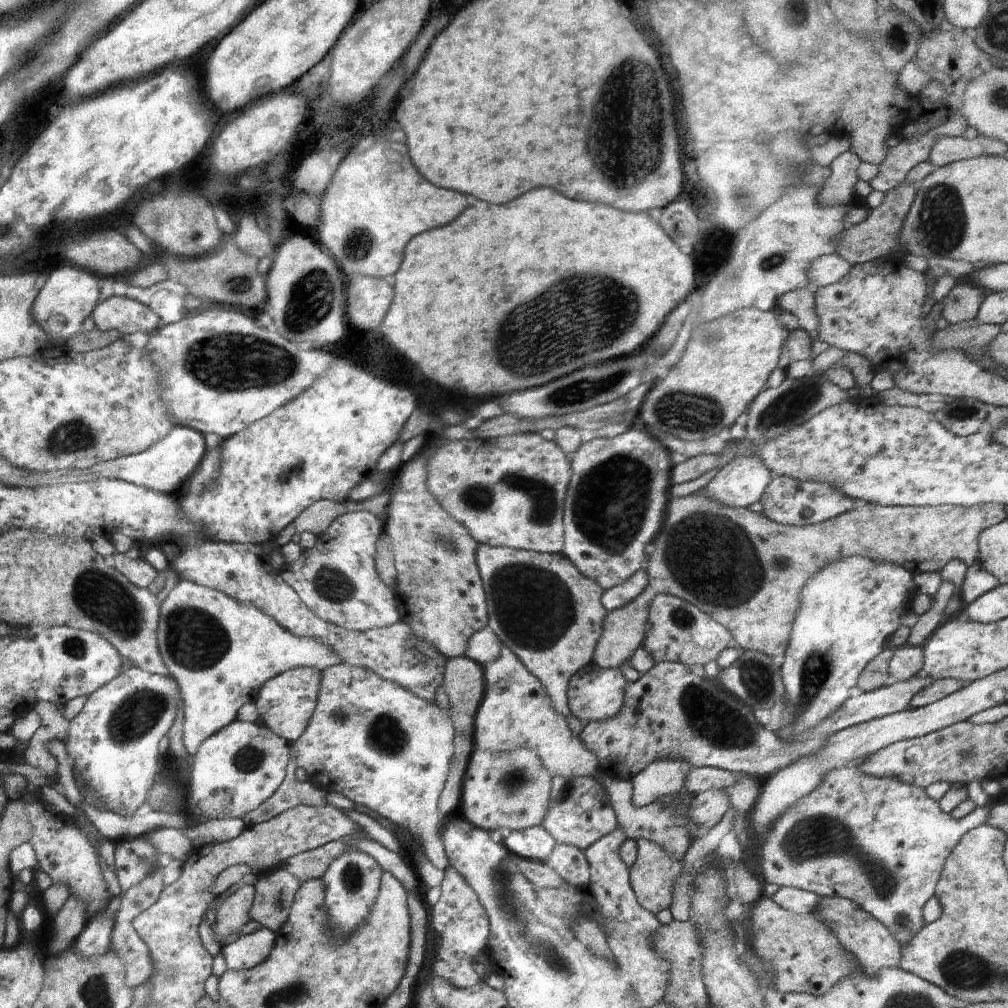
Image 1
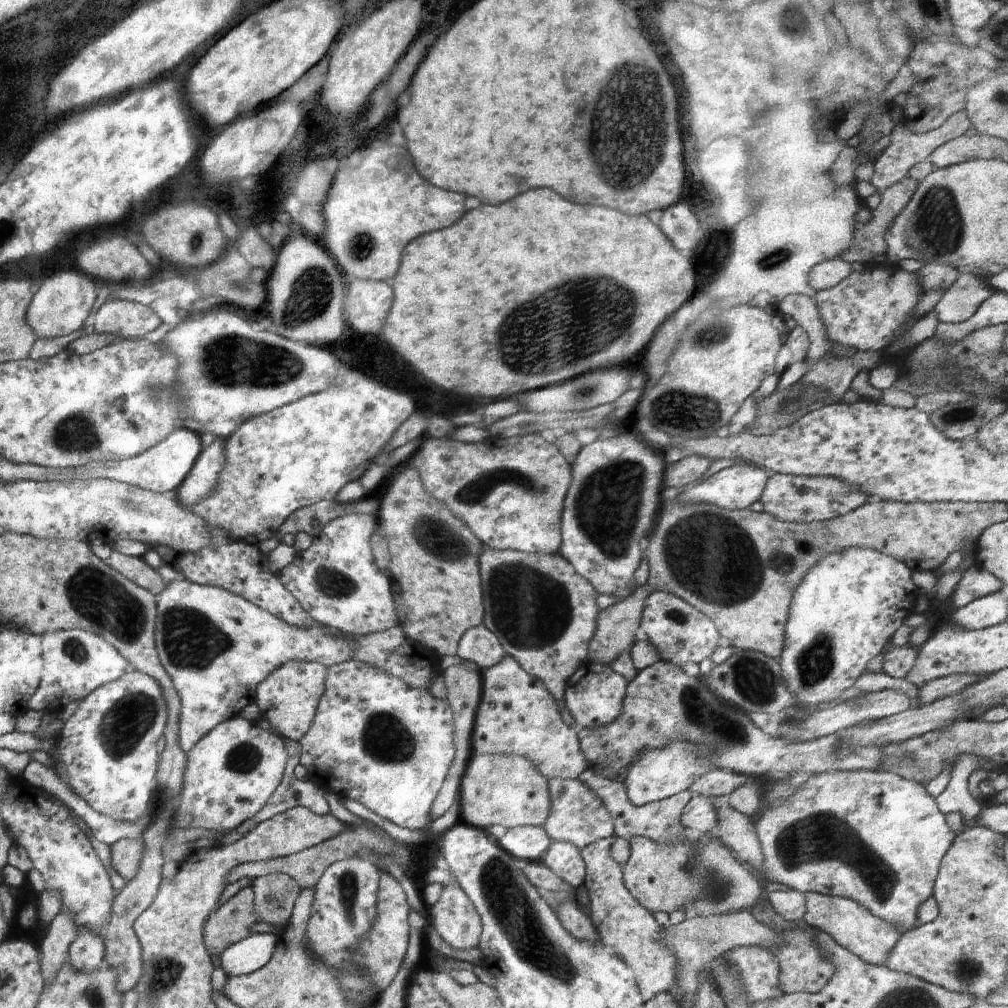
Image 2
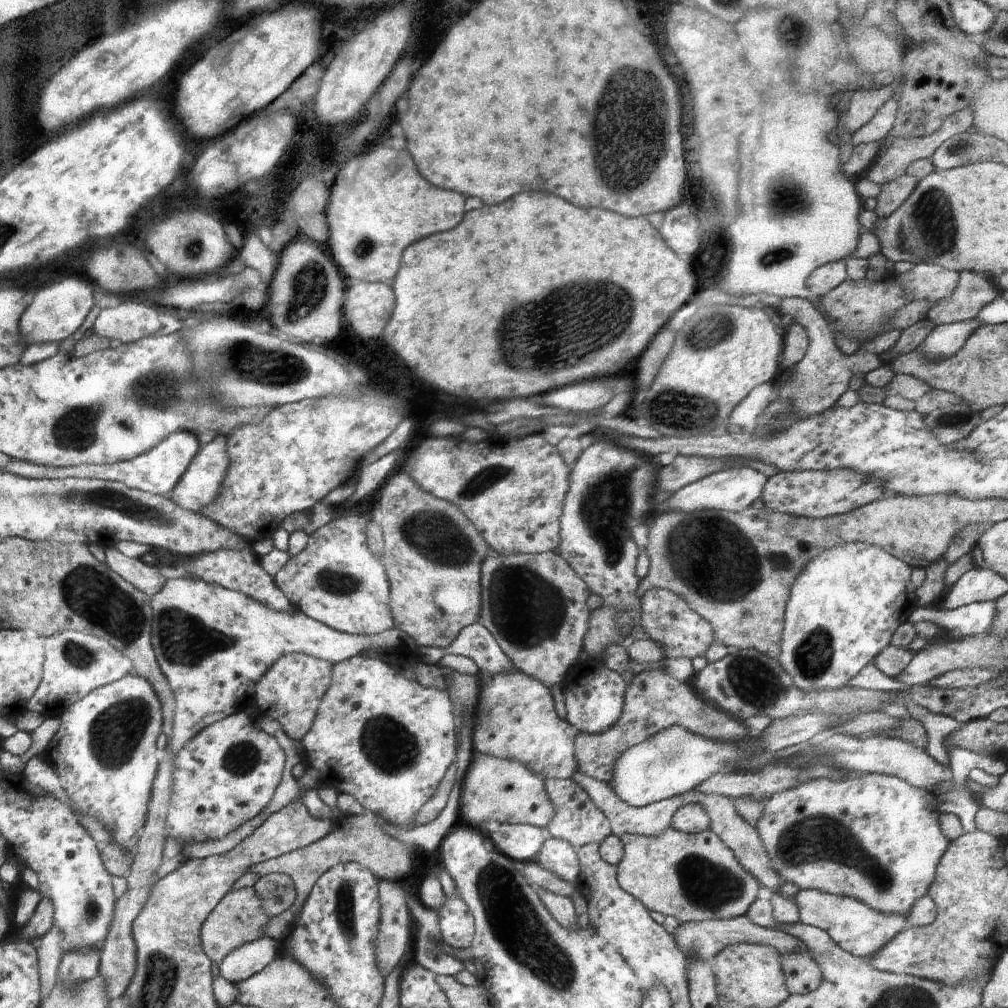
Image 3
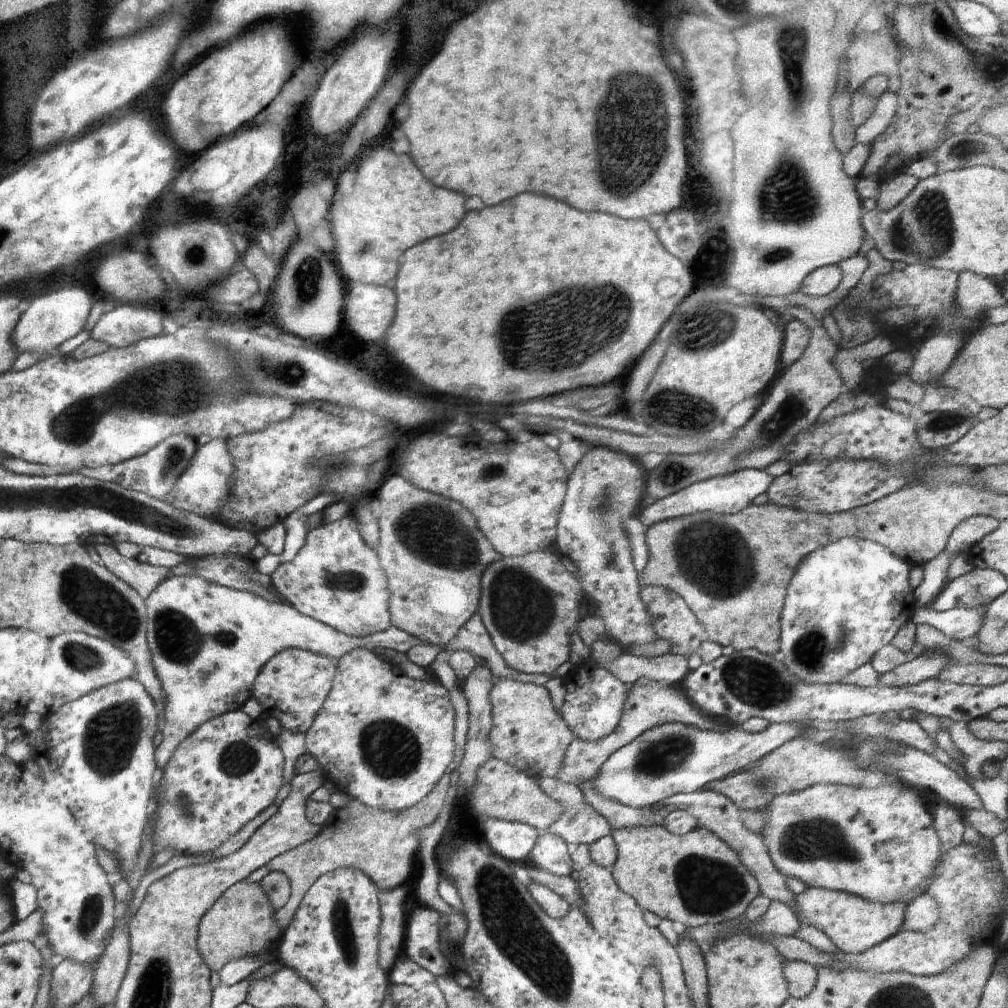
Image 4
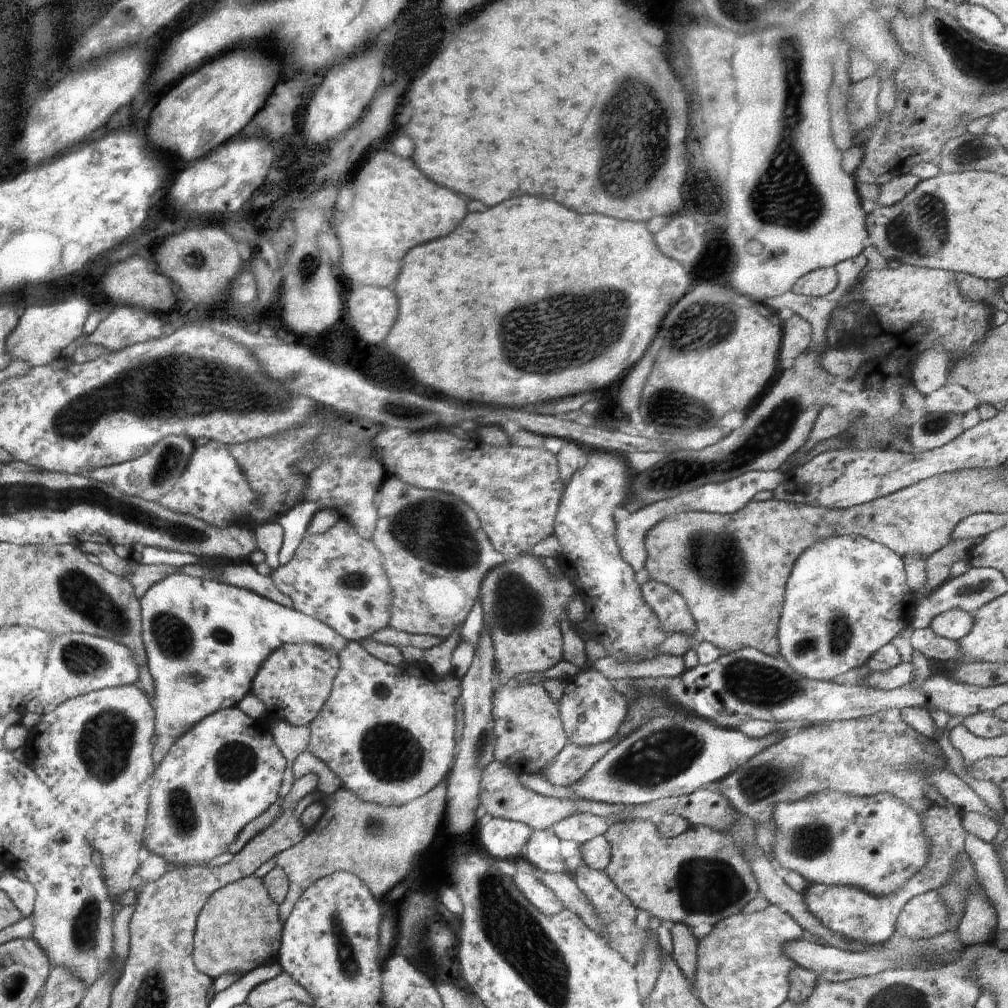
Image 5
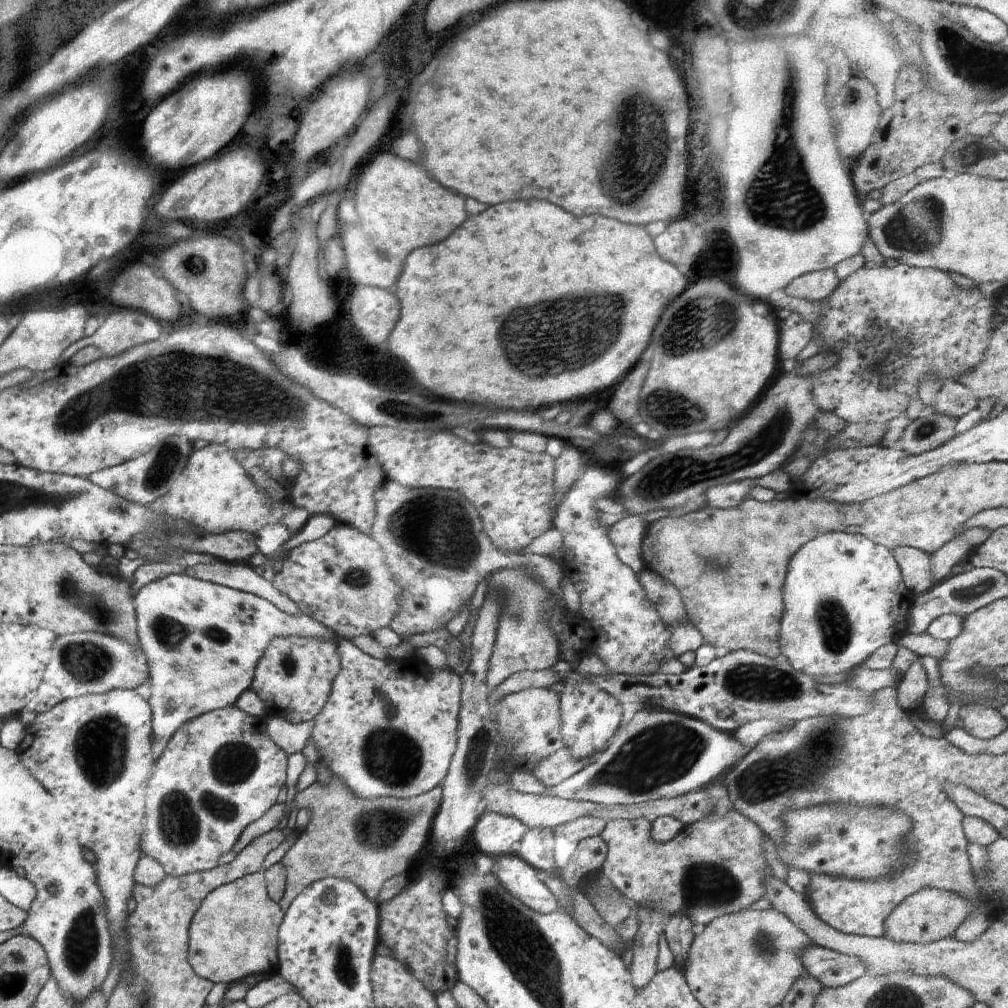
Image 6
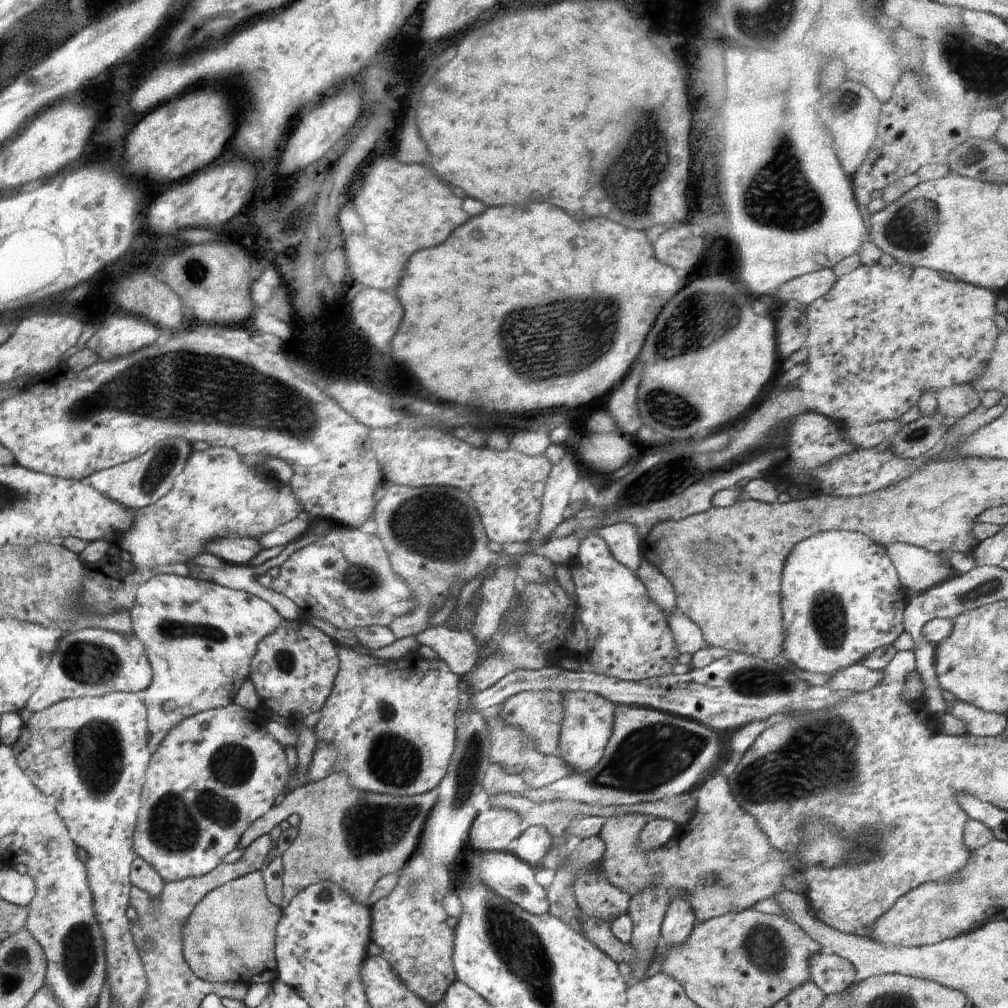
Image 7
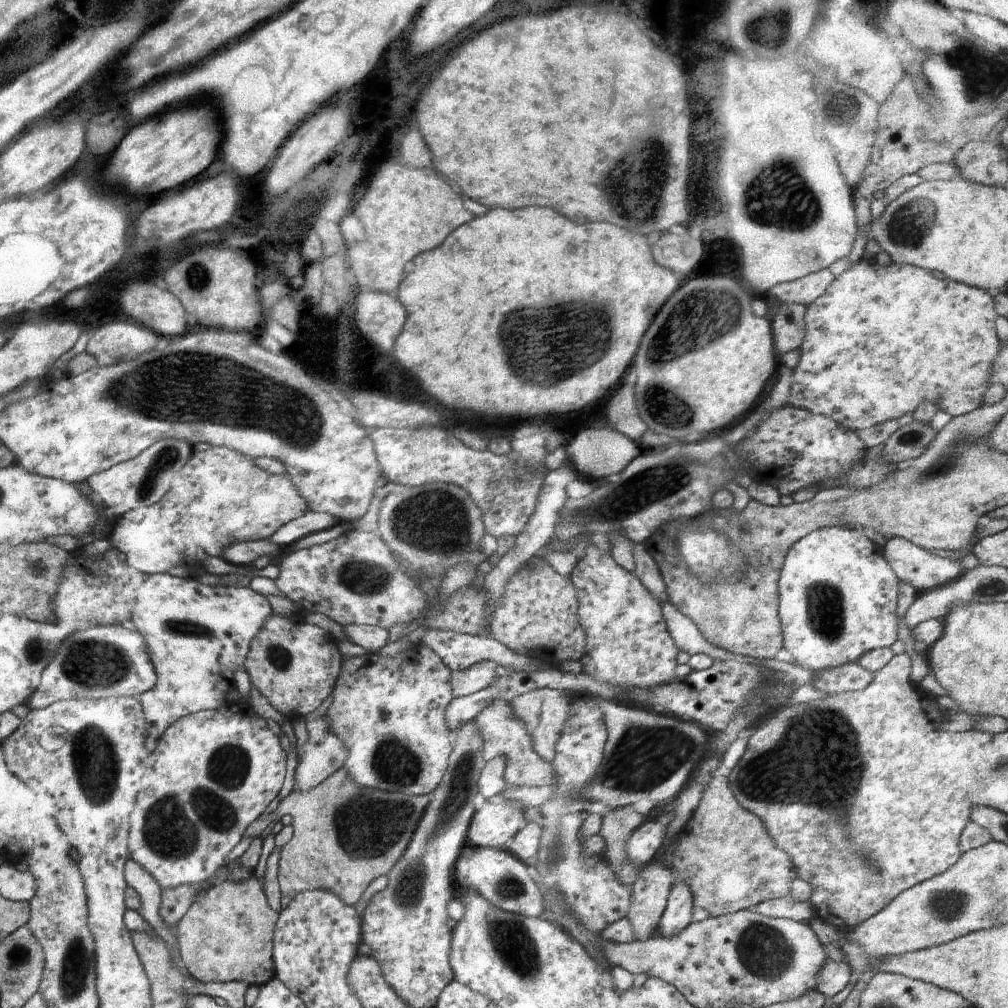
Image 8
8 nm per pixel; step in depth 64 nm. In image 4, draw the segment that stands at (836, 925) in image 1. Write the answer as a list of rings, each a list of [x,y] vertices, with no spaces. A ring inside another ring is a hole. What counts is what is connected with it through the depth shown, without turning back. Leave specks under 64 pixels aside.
[[[806,887],[799,895],[797,902],[797,917],[802,925],[812,925],[821,930],[837,945],[838,950],[857,953],[879,945],[901,931],[905,922],[906,901],[879,903],[862,898],[854,893],[831,891],[820,887]]]

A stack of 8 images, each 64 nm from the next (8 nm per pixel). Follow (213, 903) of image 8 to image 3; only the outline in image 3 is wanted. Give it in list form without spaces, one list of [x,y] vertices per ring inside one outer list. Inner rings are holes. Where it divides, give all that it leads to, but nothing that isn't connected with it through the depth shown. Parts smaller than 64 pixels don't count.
[[[254,886],[234,889],[224,896],[202,926],[202,948],[220,967],[230,953],[242,948],[246,943],[266,937],[265,926],[268,923],[269,916],[263,909],[262,897]]]

